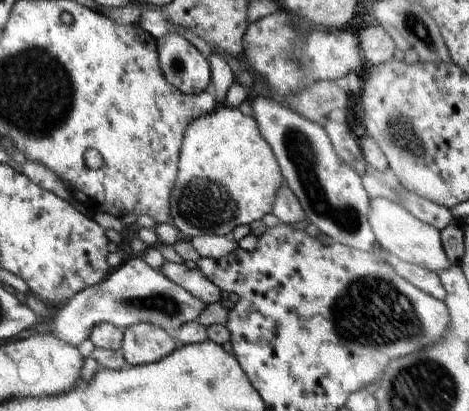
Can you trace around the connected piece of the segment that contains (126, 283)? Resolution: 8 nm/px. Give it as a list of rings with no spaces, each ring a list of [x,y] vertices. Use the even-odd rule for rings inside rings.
[[[135,258],[117,266],[104,281],[84,288],[68,299],[53,318],[53,335],[71,346],[86,348],[91,329],[100,322],[114,324],[118,329],[151,323],[170,332],[197,320],[206,306],[201,299],[153,270],[143,259]]]

